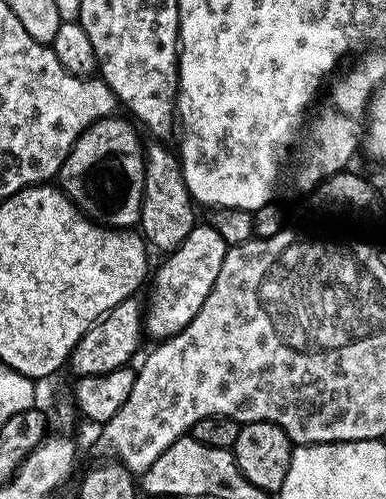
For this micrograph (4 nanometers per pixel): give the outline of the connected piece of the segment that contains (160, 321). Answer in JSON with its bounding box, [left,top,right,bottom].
[145,224,229,339]

